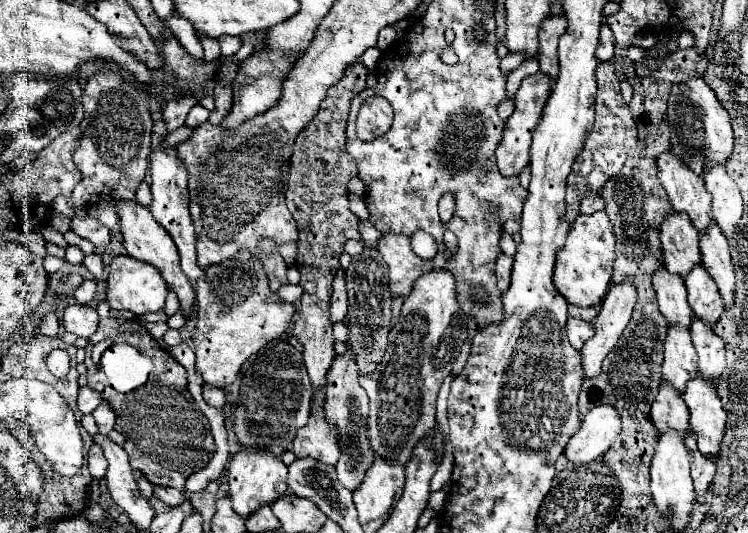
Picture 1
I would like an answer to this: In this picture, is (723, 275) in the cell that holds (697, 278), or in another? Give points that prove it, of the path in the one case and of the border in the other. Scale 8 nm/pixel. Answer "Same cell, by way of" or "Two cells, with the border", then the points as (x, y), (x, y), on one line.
Two cells, with the border (702, 264), (704, 269), (710, 274), (713, 282), (716, 282), (718, 291), (725, 303), (725, 310)

